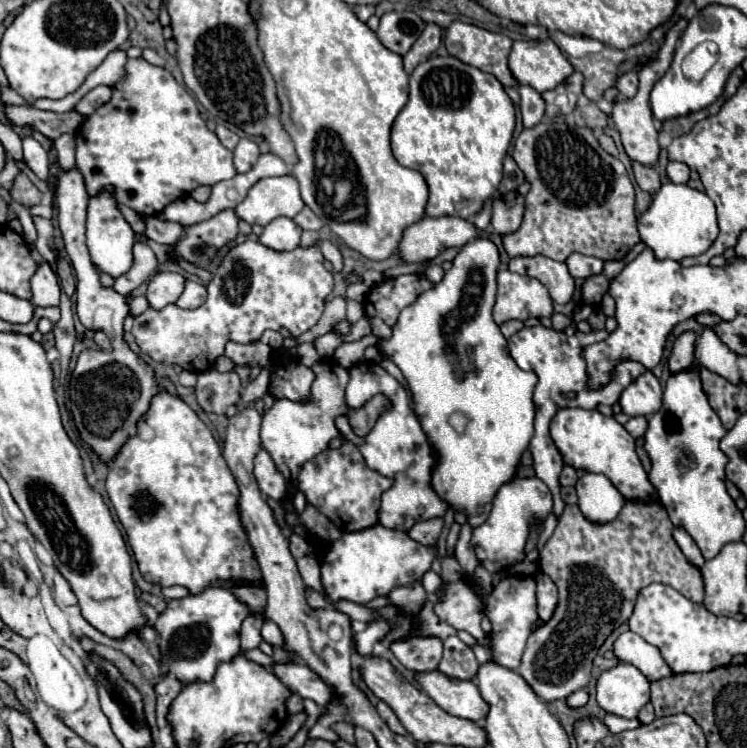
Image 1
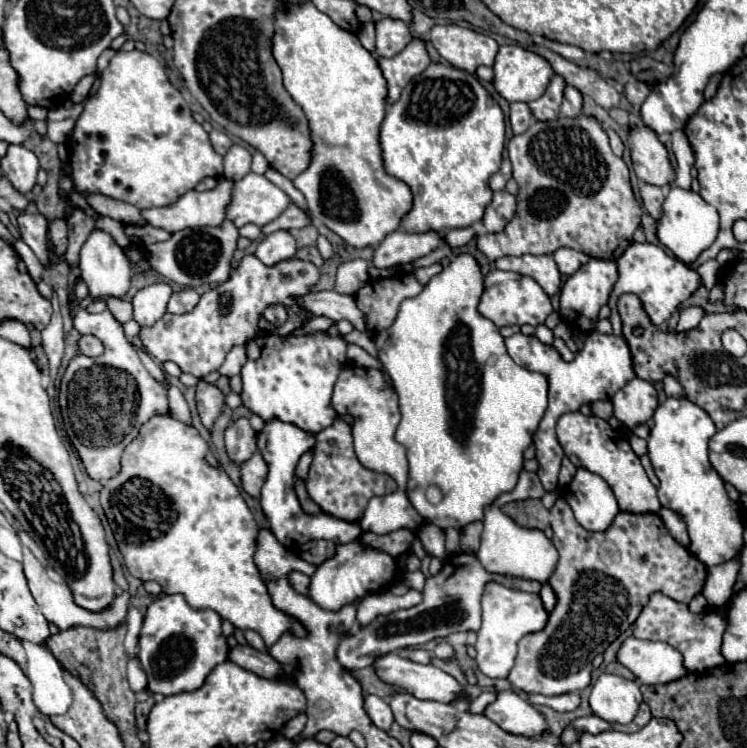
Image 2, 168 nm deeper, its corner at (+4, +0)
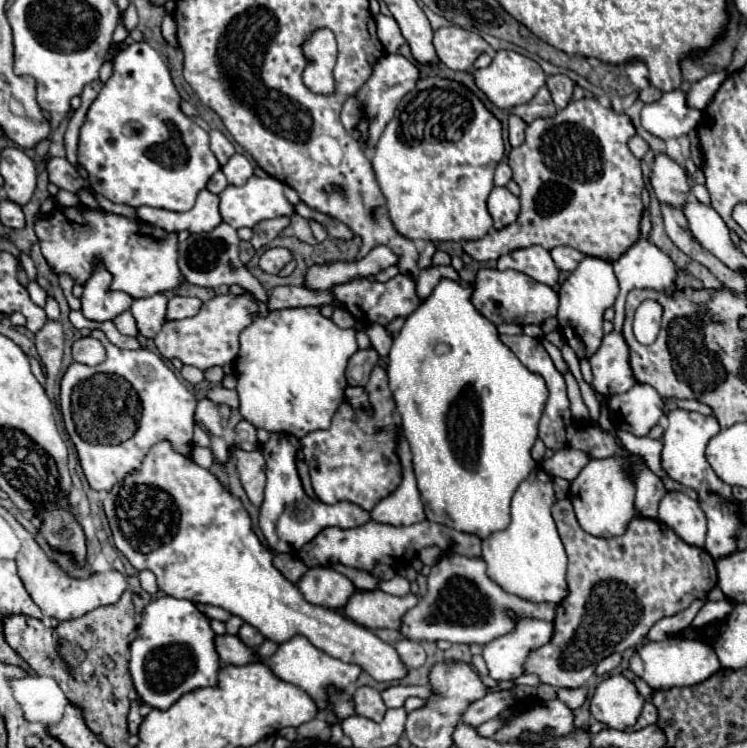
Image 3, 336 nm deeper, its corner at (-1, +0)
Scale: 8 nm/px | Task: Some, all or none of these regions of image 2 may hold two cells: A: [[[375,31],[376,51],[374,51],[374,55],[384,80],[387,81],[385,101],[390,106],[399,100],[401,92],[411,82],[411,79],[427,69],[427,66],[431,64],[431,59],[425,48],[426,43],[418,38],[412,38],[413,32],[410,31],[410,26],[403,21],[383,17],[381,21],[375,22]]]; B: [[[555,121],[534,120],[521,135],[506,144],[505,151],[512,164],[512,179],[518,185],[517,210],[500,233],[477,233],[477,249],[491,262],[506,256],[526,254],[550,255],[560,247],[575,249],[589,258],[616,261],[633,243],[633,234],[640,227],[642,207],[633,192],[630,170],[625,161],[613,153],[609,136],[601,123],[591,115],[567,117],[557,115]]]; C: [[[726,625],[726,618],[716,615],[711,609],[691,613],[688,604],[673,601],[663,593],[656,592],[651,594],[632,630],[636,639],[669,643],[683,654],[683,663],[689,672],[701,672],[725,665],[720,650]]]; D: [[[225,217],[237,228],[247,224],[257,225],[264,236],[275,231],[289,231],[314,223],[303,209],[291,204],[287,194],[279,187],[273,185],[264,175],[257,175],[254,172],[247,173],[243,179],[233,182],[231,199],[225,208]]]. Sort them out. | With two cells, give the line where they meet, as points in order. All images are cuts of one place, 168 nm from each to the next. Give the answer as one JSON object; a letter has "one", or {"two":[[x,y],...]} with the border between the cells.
{"A":{"two":[[412,38],[399,52],[392,56],[375,55]]},"B":"one","C":"one","D":{"two":[[292,204],[289,204],[275,218],[260,228]]}}

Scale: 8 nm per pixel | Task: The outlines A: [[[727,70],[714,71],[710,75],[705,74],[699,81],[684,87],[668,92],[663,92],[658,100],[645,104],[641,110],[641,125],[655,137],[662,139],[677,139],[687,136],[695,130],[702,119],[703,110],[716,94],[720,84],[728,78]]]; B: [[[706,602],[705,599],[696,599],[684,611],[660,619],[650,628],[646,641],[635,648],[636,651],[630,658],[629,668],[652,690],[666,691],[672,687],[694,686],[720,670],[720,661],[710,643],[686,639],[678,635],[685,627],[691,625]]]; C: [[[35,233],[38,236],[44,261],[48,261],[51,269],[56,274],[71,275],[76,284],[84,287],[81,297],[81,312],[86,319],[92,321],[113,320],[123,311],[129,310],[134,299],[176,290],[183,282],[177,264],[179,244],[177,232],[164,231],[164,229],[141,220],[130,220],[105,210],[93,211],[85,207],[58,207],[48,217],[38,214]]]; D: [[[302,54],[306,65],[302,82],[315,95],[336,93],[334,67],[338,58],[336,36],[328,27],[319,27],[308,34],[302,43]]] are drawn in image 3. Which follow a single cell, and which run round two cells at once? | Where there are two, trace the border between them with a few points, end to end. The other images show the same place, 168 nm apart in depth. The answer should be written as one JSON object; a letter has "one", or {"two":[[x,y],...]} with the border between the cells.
{"A":{"two":[[687,89],[687,103],[702,111]]},"B":{"two":[[677,635],[662,640],[646,640]]},"C":{"two":[[83,285],[93,266],[100,261],[111,275],[110,287],[124,290],[134,298]]},"D":"one"}

